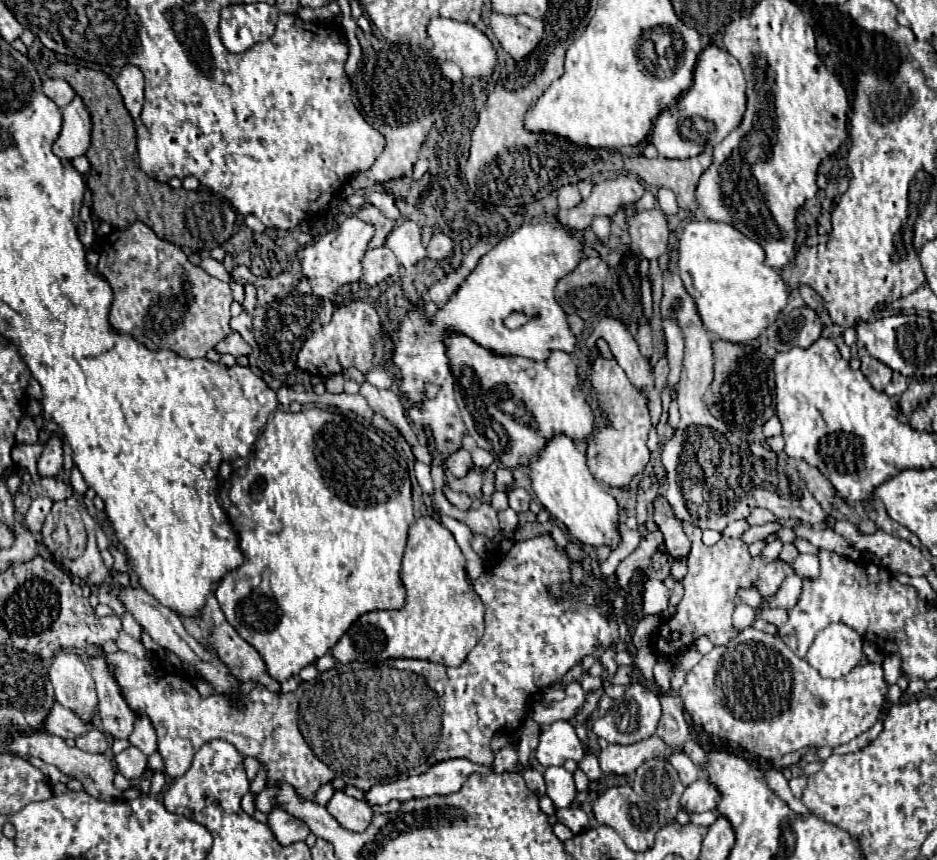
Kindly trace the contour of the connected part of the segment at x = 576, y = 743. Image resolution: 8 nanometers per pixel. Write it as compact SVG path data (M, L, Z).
M554 721L542 731L540 745L536 749L536 759L544 765L564 765L564 761L580 761L584 757L582 743L570 721Z

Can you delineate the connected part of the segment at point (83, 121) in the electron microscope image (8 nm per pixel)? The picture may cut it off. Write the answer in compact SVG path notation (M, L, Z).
M74 97L66 107L62 107L62 131L54 143L54 153L62 159L74 159L88 151L92 119L82 101Z

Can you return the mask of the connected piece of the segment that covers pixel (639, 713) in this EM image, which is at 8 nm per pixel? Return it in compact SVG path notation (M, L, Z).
M634 683L622 697L614 699L612 709L606 713L606 717L596 719L592 731L598 737L604 737L608 743L620 743L620 745L630 745L630 743L638 743L650 735L656 733L658 721L662 715L662 707L660 707L660 699L656 693L652 693L650 689L646 689L640 683Z

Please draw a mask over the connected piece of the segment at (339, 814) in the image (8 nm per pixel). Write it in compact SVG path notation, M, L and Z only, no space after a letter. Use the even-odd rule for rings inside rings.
M336 791L326 809L332 817L336 817L342 827L350 831L366 831L374 817L372 807L366 801L348 797L344 791Z

